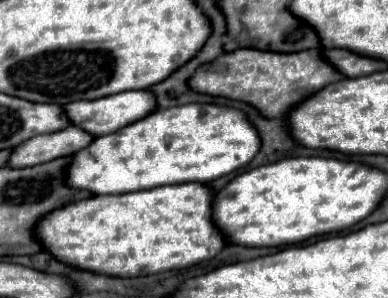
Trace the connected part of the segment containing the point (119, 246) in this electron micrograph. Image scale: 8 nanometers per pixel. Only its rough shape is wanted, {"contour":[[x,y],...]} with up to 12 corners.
{"contour":[[198,182],[44,216],[58,262],[136,278],[226,246]]}

